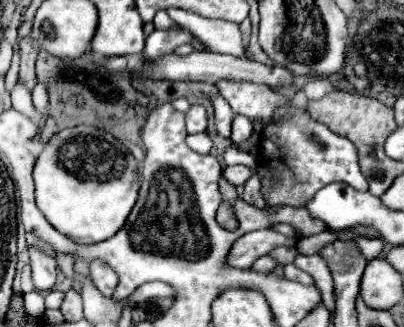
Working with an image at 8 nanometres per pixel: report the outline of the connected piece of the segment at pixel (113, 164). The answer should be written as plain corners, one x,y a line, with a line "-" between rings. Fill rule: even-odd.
90,125
56,133
36,159
32,175
38,209
56,231
78,245
110,239
126,223
140,189
138,163
126,145

